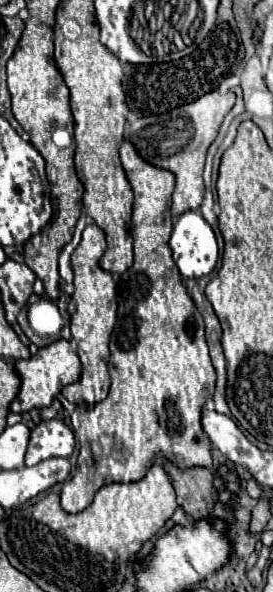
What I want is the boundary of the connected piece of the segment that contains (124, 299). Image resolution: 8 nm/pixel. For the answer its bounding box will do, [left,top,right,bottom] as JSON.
[60,139,216,513]

